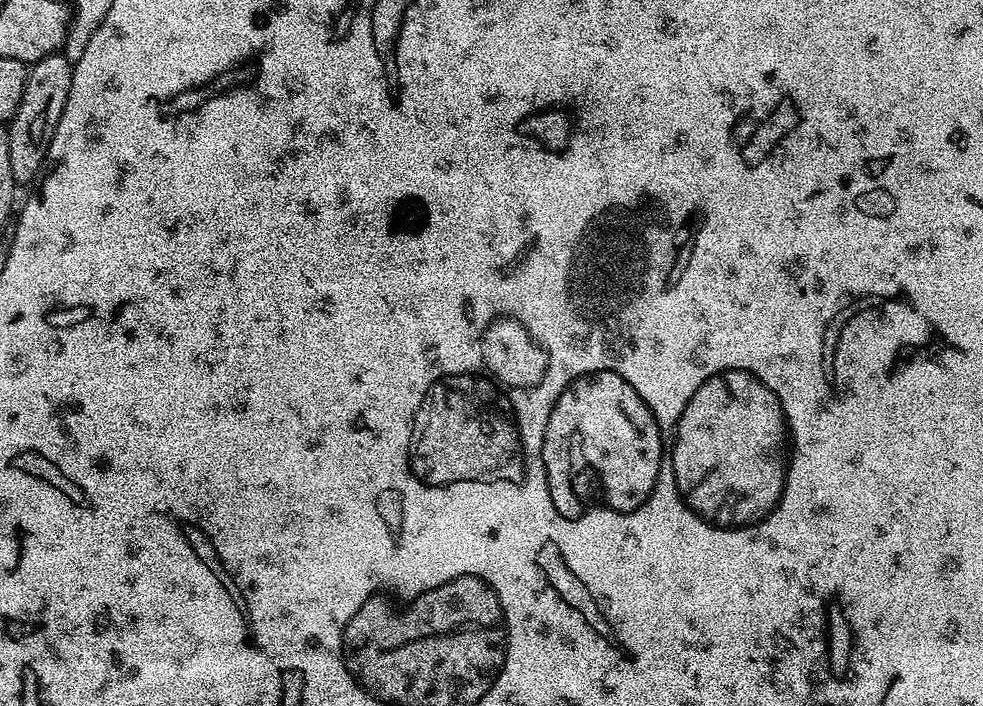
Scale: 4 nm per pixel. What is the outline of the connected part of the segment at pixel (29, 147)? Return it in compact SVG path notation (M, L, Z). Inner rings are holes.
M53 54L29 67L26 90L22 90L22 102L14 118L7 125L10 170L14 170L17 185L24 186L32 179L35 181L45 167L48 147L54 138L54 130L58 130L58 118L62 118L62 110L66 110L66 98L70 94L72 81L72 66L63 54Z

